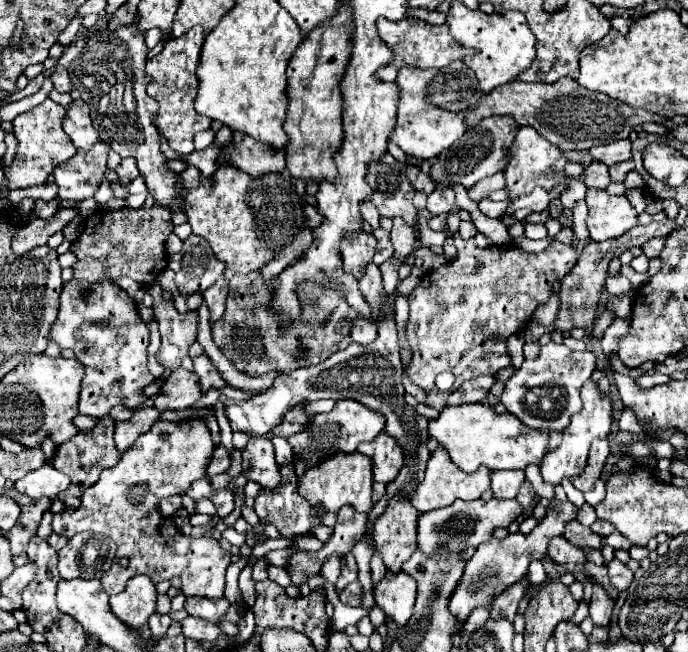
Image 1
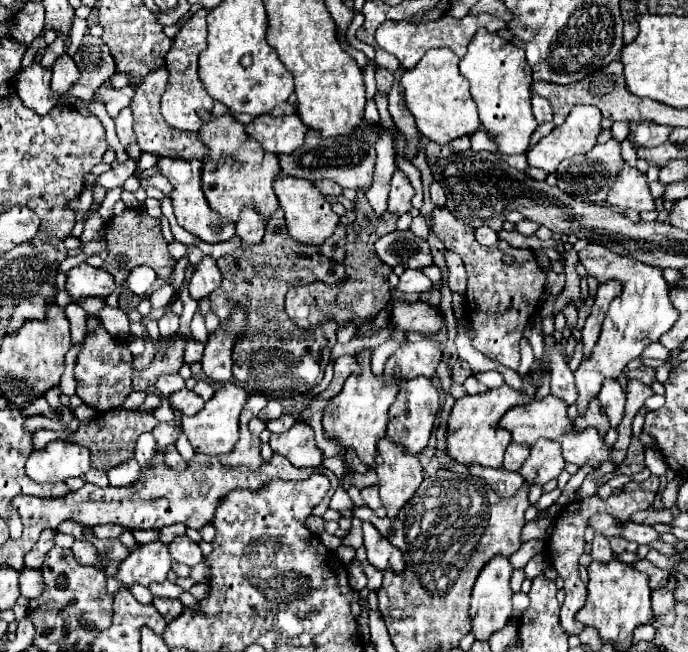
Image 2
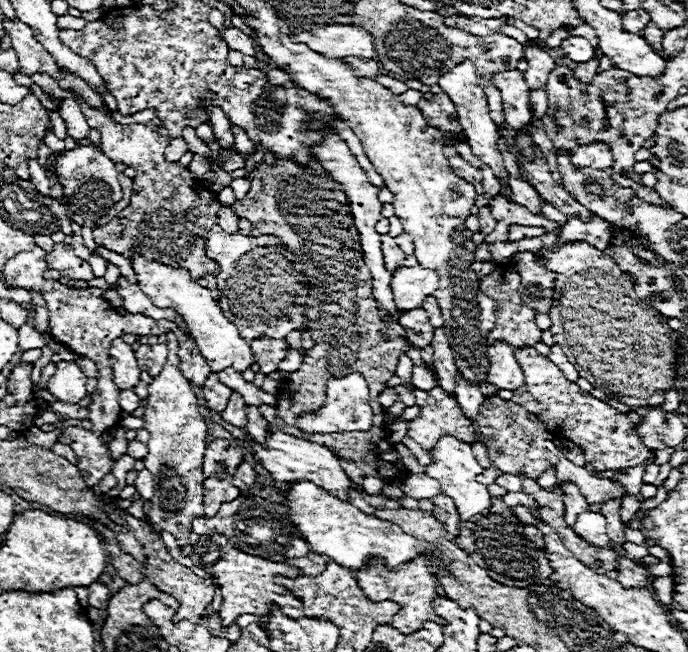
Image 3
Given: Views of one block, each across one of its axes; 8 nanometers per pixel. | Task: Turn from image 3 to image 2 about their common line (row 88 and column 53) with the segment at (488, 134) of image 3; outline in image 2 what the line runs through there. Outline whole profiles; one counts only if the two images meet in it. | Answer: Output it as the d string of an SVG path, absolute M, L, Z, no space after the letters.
M54 440L46 448L30 454L26 474L34 482L64 482L88 472L88 460L88 448L78 444L60 444L60 440Z

